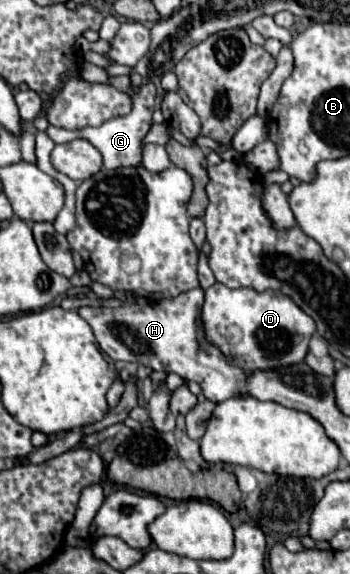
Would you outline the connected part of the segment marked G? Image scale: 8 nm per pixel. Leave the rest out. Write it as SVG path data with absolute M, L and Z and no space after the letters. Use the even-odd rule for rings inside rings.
M140 85L138 93L132 93L132 111L124 117L114 117L110 121L106 121L104 125L96 127L84 127L71 131L60 127L48 127L46 133L54 143L68 143L74 139L88 139L104 157L104 167L106 169L118 169L118 167L134 167L142 163L142 141L146 137L146 133L152 127L152 111L154 111L154 91L148 85Z

